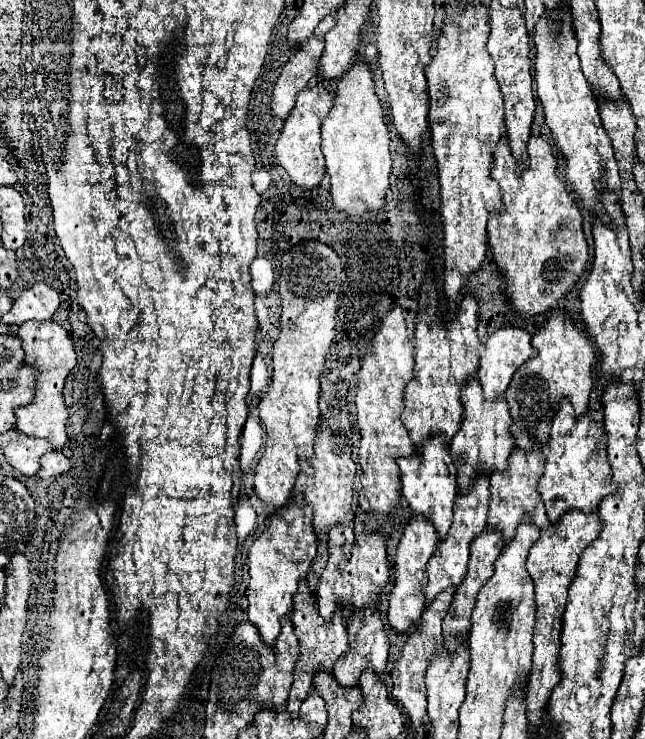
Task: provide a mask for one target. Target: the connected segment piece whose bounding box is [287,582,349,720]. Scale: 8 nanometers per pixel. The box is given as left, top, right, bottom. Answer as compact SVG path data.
M301 582L297 594L293 596L293 628L295 628L295 636L299 638L299 660L295 664L295 682L291 686L291 694L289 694L289 702L287 702L287 712L289 718L295 720L299 716L299 706L303 704L305 696L313 690L313 674L317 674L319 670L325 670L327 674L333 672L333 664L345 656L345 650L349 650L349 642L347 642L347 630L343 624L343 616L341 612L335 612L333 620L323 620L319 616L317 610L317 602L315 596L311 594L307 582Z

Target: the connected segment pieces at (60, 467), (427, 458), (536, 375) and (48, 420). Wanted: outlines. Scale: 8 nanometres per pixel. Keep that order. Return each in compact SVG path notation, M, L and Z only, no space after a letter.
M47 452L45 456L41 456L41 470L37 474L41 478L47 478L47 476L63 474L69 468L71 468L71 464L69 464L69 460L61 452Z
M431 438L423 442L423 448L417 450L411 458L397 460L401 468L401 494L409 502L413 514L425 516L437 530L439 540L445 540L447 530L453 518L453 504L457 496L457 468L449 456L449 448L443 438Z
M557 314L547 320L543 328L533 336L531 344L537 354L515 372L505 392L505 400L513 418L511 436L515 438L515 446L523 452L531 452L535 446L539 450L547 446L549 428L563 398L571 400L577 418L587 412L589 394L593 388L591 366L597 360L591 340L565 314Z
M53 320L47 322L25 322L19 326L17 336L21 338L25 350L25 364L35 366L39 376L35 380L35 398L31 404L17 408L15 412L15 430L33 436L45 438L53 444L53 450L61 450L67 442L67 406L63 400L63 382L77 362L75 346L69 332Z

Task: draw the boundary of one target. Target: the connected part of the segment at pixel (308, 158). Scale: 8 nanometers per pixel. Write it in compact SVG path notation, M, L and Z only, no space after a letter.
M321 84L301 90L301 94L297 96L297 104L295 104L289 120L285 120L281 136L275 144L275 156L277 156L279 164L285 168L285 172L293 180L293 184L299 186L301 190L313 190L323 180L325 162L323 162L323 154L319 148L321 146L321 122L329 114L331 106L333 106L333 96Z

